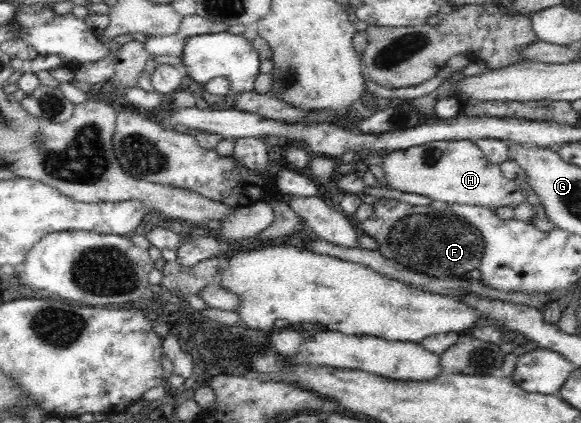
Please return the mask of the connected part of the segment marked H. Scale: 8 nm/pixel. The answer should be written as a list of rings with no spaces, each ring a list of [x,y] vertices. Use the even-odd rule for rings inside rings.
[[[435,140],[401,148],[389,152],[383,157],[382,170],[388,187],[399,189],[403,193],[417,193],[417,195],[429,197],[433,203],[481,206],[491,209],[507,205],[515,209],[527,197],[527,195],[513,193],[513,191],[517,191],[518,183],[516,180],[505,177],[499,168],[499,164],[490,162],[473,140]]]

